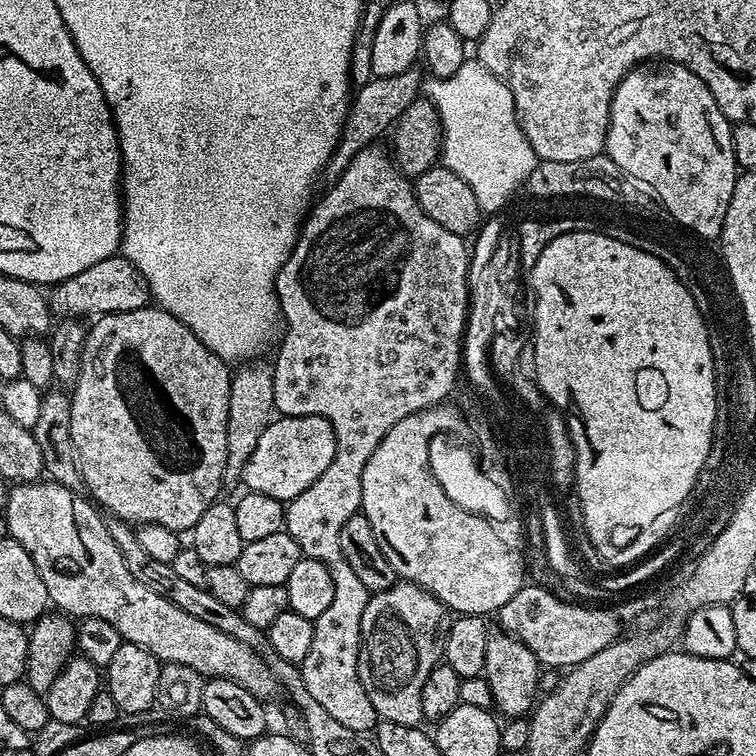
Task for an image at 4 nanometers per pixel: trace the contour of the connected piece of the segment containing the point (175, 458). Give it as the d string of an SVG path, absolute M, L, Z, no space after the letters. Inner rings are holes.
M155 306L129 312L111 312L109 316L99 317L93 324L96 325L87 329L84 351L80 354L80 368L76 371L76 384L70 390L72 398L70 438L74 442L76 463L80 465L87 495L105 513L112 512L108 514L118 520L127 520L133 526L157 524L166 526L171 532L177 534L187 533L198 522L198 518L206 514L208 507L217 503L219 496L216 495L224 484L223 470L226 467L227 456L227 410L230 407L231 390L229 365L222 358L218 358L218 354L209 350L188 327L178 322L174 314Z

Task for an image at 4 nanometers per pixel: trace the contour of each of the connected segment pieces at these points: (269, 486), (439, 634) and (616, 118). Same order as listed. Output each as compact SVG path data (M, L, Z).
M280 416L273 419L262 436L258 446L244 470L242 484L247 491L258 494L270 494L285 502L294 499L302 490L306 490L318 478L322 470L334 462L336 435L330 422L321 416Z
M397 582L386 590L369 595L366 611L362 614L358 678L362 678L362 686L366 686L366 694L379 719L398 722L402 726L417 726L424 720L420 695L422 686L426 683L426 674L430 674L430 670L434 670L437 664L441 663L444 654L444 615L446 609L443 602L416 584Z
M680 62L660 67L664 68L657 72L629 70L614 85L604 152L621 173L641 179L651 186L680 227L705 242L712 242L719 237L726 222L726 206L730 206L730 194L734 194L738 175L732 145L732 124L723 108L718 106L716 93L709 90L691 68L685 68Z

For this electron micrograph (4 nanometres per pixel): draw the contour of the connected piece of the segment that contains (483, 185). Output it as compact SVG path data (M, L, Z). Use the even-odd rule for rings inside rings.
M468 58L455 74L439 81L442 164L454 170L478 198L481 213L496 214L499 208L521 190L530 170L538 162L526 134L516 121L516 99L479 59Z

